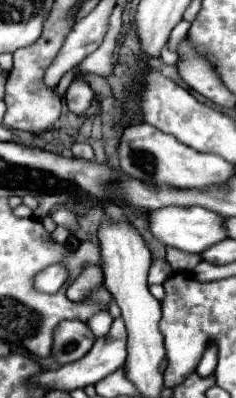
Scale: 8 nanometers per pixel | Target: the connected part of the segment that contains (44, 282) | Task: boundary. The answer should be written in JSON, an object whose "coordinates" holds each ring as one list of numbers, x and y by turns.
{"coordinates":[[51,264,35,276,35,288,41,292,53,294,67,282,67,278,69,278,69,272,63,264]]}

